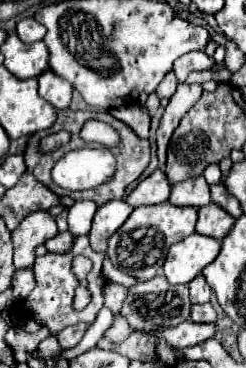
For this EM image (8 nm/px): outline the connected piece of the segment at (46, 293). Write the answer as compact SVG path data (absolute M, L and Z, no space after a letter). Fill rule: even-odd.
M77 236L73 248L67 252L67 254L45 254L45 256L39 256L37 262L35 262L35 276L37 276L37 286L35 290L29 294L29 298L21 304L21 310L23 312L29 312L39 324L45 324L51 334L57 334L57 330L69 326L69 324L77 324L77 322L85 322L85 324L93 324L95 322L95 316L97 312L101 310L103 306L103 276L101 276L101 266L103 266L103 260L105 260L105 254L97 254L91 250L89 246L89 238L87 236ZM81 254L81 256L87 256L91 258L93 262L93 268L91 272L87 274L87 288L91 292L91 302L85 310L77 312L73 310L73 296L75 296L75 290L79 286L79 280L77 276L73 274L71 270L71 262L73 258Z

